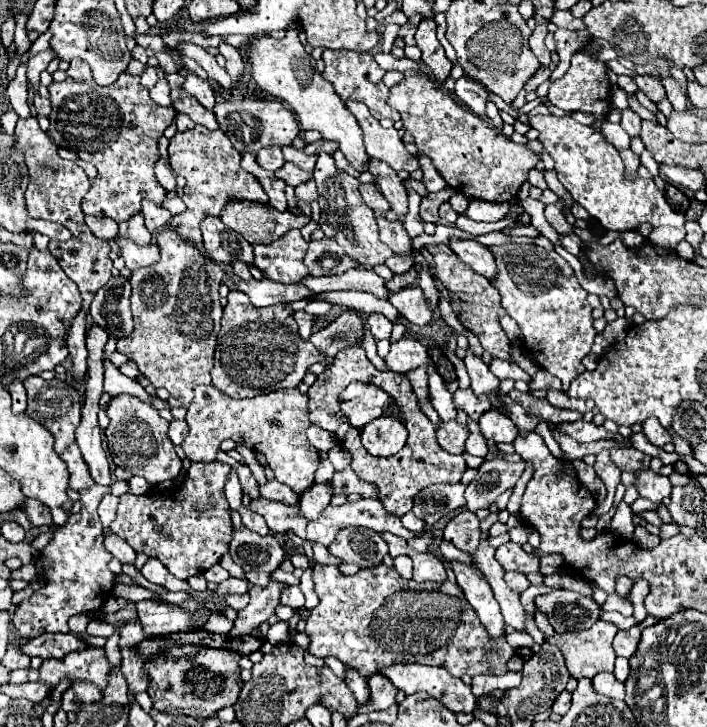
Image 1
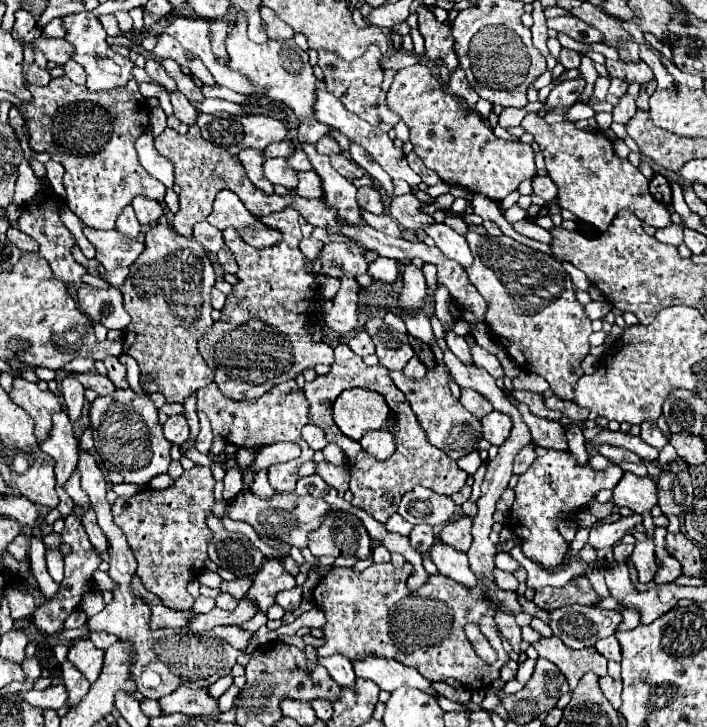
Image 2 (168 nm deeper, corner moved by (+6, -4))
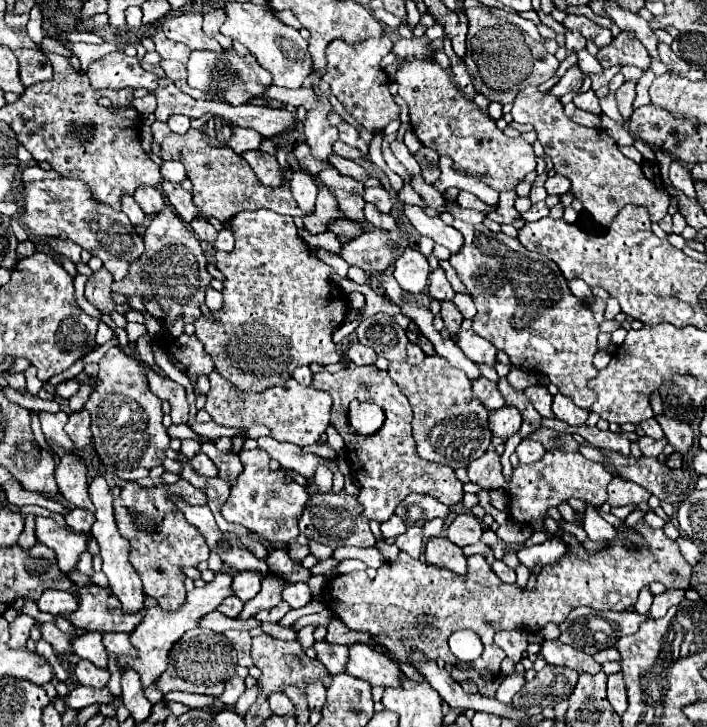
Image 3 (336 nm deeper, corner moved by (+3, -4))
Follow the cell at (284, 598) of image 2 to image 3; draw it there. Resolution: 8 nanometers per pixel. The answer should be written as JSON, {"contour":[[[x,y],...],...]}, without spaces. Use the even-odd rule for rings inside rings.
{"contour":[[[296,582],[296,584],[288,584],[282,592],[282,600],[288,602],[292,608],[302,608],[308,602],[312,602],[312,592],[308,588],[306,582]]]}

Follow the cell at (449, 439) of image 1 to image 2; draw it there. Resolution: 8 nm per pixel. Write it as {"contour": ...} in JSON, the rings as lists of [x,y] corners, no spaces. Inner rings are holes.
{"contour":[[[437,364],[435,370],[429,370],[425,378],[421,380],[411,380],[407,376],[403,376],[403,372],[391,372],[393,382],[397,384],[397,388],[403,390],[403,394],[407,396],[421,428],[427,432],[427,440],[437,446],[439,450],[443,450],[445,454],[449,454],[449,458],[459,460],[461,456],[477,450],[477,444],[481,442],[481,424],[477,418],[473,418],[473,414],[469,414],[459,400],[455,400],[451,396],[449,390],[449,376],[445,366]]]}

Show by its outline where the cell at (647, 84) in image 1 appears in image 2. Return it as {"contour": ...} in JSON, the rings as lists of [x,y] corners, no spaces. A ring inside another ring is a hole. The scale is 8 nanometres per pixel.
{"contour":[[[607,60],[607,70],[609,74],[623,74],[623,78],[627,82],[637,82],[637,84],[649,84],[653,80],[653,72],[645,62],[637,62],[637,64],[623,64],[623,62],[611,62]]]}

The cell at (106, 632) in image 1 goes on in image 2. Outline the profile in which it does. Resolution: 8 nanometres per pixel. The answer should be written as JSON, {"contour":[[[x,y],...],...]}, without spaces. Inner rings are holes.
{"contour":[[[91,632],[89,640],[101,650],[107,650],[113,642],[117,642],[117,638],[113,638],[113,634],[107,634],[107,632]]]}

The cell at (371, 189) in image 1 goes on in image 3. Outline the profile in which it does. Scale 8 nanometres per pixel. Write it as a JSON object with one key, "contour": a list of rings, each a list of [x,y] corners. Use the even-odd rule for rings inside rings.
{"contour":[[[378,186],[378,188],[366,188],[364,200],[366,200],[366,202],[372,202],[380,212],[390,212],[390,210],[392,210],[390,194],[388,194],[382,186]]]}

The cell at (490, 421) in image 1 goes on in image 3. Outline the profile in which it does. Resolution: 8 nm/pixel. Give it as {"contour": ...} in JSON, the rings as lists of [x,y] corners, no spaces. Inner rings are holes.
{"contour":[[[502,406],[500,410],[494,410],[488,418],[488,426],[492,434],[502,438],[510,438],[512,434],[516,434],[520,430],[520,424],[522,424],[522,416],[514,406]]]}

